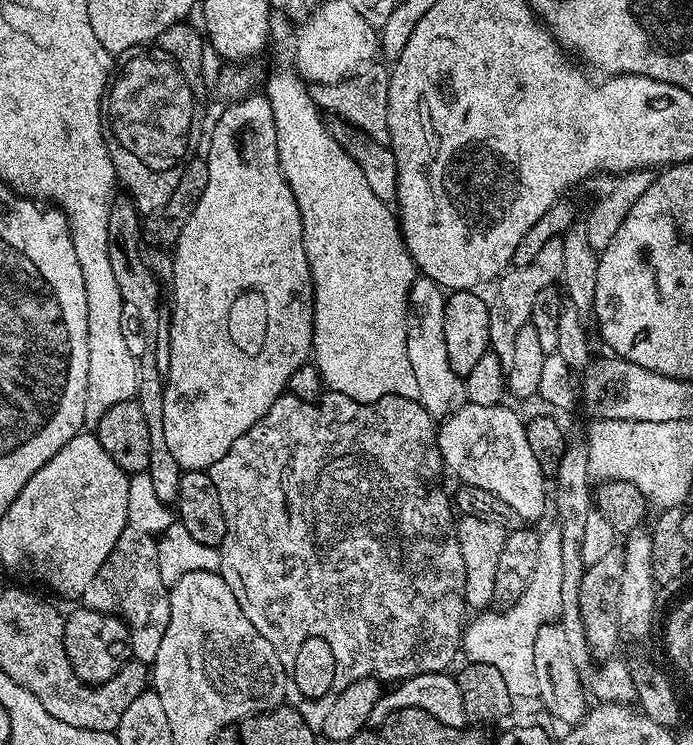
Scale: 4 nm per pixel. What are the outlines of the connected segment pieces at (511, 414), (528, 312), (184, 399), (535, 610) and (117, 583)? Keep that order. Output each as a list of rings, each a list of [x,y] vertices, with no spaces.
[[[504,402],[494,406],[465,403],[457,412],[443,417],[436,434],[440,459],[449,473],[456,472],[459,483],[488,490],[502,498],[526,522],[536,522],[532,520],[538,519],[550,504],[549,493],[548,496],[544,493],[546,474],[530,451],[530,442],[526,442],[525,421],[506,405]]]
[[[559,239],[546,242],[546,246],[542,250],[538,250],[534,262],[530,262],[526,266],[515,266],[507,273],[506,278],[495,281],[496,293],[490,296],[488,306],[488,313],[490,314],[490,342],[488,347],[496,355],[498,362],[502,362],[504,369],[510,366],[510,361],[514,358],[514,342],[518,330],[522,330],[522,326],[529,324],[532,319],[537,294],[545,286],[556,284],[560,280],[563,261],[560,246],[561,241]]]
[[[257,94],[254,98],[246,99],[239,103],[239,107],[230,106],[226,114],[222,114],[221,120],[211,125],[210,136],[212,141],[207,141],[208,153],[208,181],[206,190],[202,190],[202,198],[198,198],[198,206],[194,206],[194,214],[182,226],[182,234],[176,239],[173,255],[173,278],[170,281],[172,287],[172,304],[170,300],[170,323],[168,326],[168,372],[166,371],[166,383],[164,397],[162,398],[162,430],[166,430],[166,446],[178,454],[181,469],[206,470],[246,430],[250,430],[258,418],[262,418],[260,412],[265,413],[274,406],[272,396],[280,392],[280,384],[290,379],[294,370],[298,370],[304,364],[309,363],[312,355],[312,275],[310,274],[310,262],[306,258],[306,246],[302,238],[302,214],[298,214],[298,202],[282,174],[282,166],[278,162],[278,138],[274,126],[274,110],[270,110],[270,102],[267,95]]]
[[[559,527],[543,529],[540,532],[538,542],[538,563],[534,565],[534,574],[530,574],[530,582],[526,590],[519,596],[513,604],[507,605],[500,613],[493,610],[484,610],[471,617],[470,623],[462,633],[462,652],[468,655],[467,659],[473,664],[485,664],[494,666],[502,674],[502,679],[506,682],[510,694],[514,698],[520,696],[539,697],[538,678],[534,675],[534,638],[538,638],[538,630],[542,630],[544,624],[551,624],[560,615],[562,606],[562,538]]]
[[[129,526],[118,534],[118,542],[114,542],[114,550],[110,550],[110,558],[102,562],[102,570],[86,586],[82,597],[83,607],[99,612],[111,612],[120,617],[129,625],[140,624],[140,636],[138,632],[138,659],[143,664],[152,665],[158,658],[158,650],[162,647],[162,637],[166,634],[166,626],[170,626],[170,598],[168,593],[170,585],[162,582],[162,573],[158,570],[158,546],[157,537],[145,534],[138,526]]]

